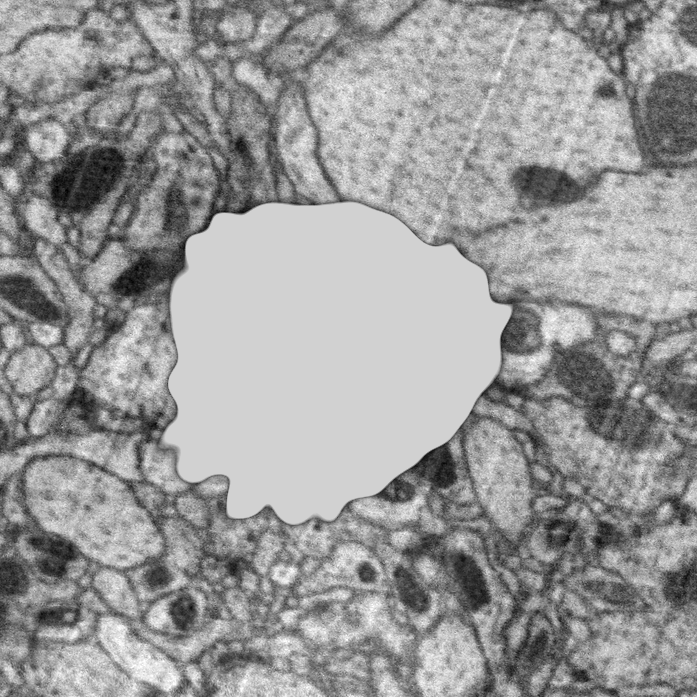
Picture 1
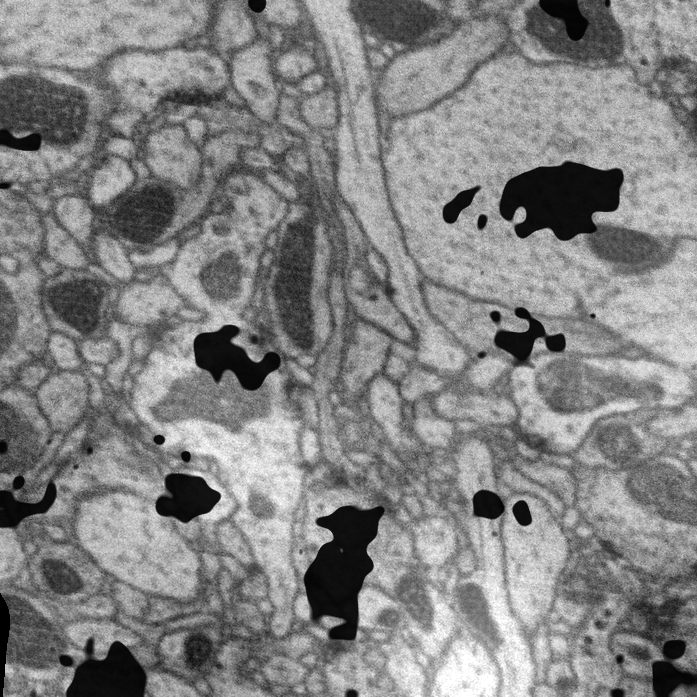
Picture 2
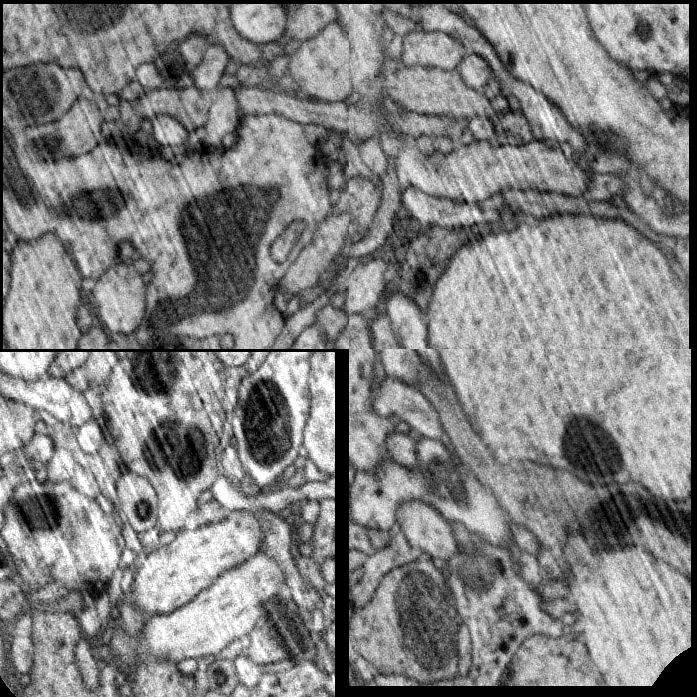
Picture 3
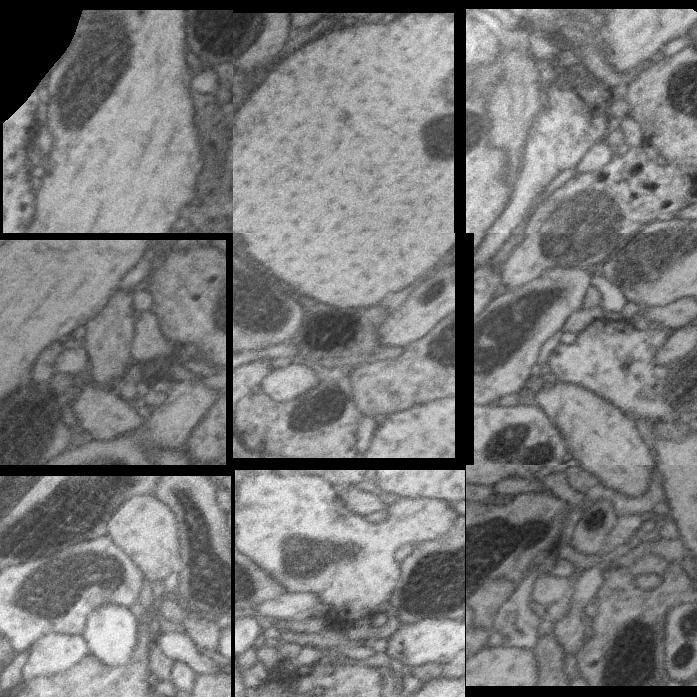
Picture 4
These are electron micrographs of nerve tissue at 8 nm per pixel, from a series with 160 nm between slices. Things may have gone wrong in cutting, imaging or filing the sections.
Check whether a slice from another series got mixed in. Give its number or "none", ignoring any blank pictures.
none

